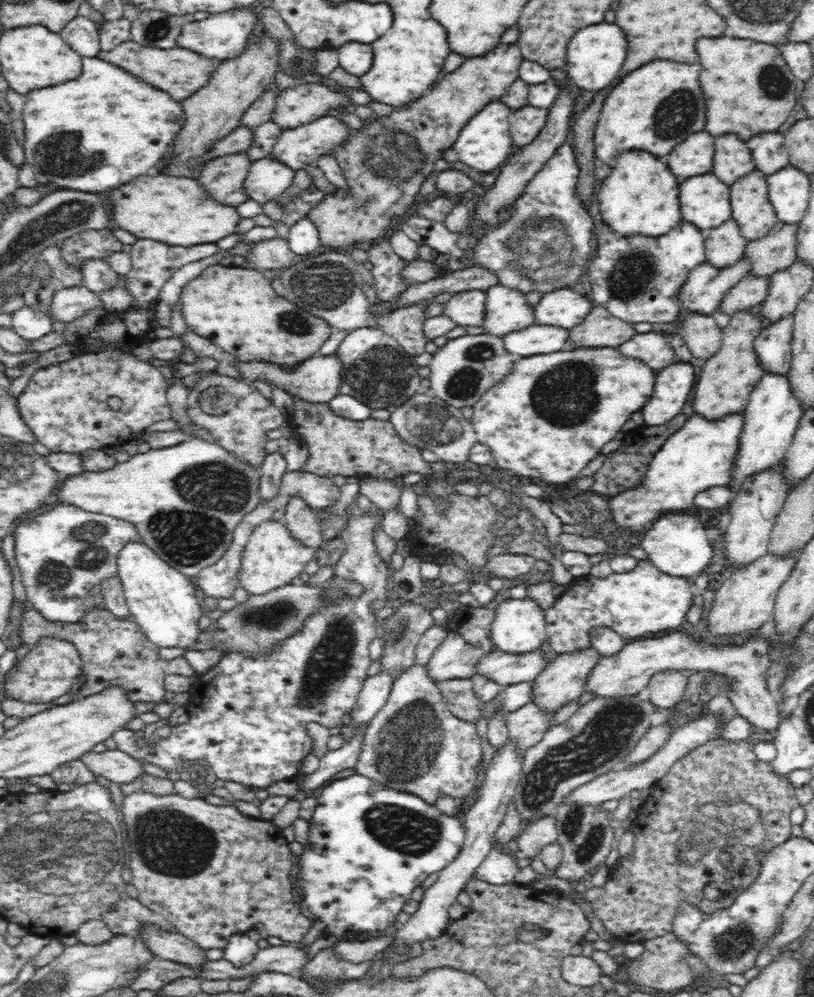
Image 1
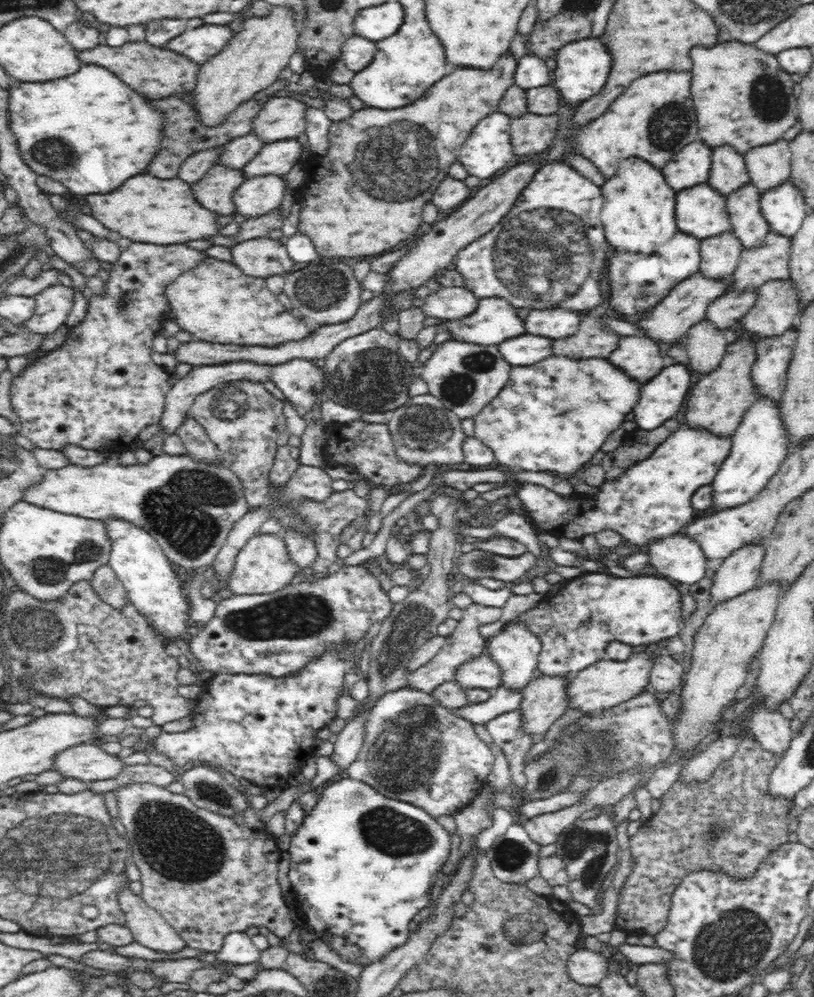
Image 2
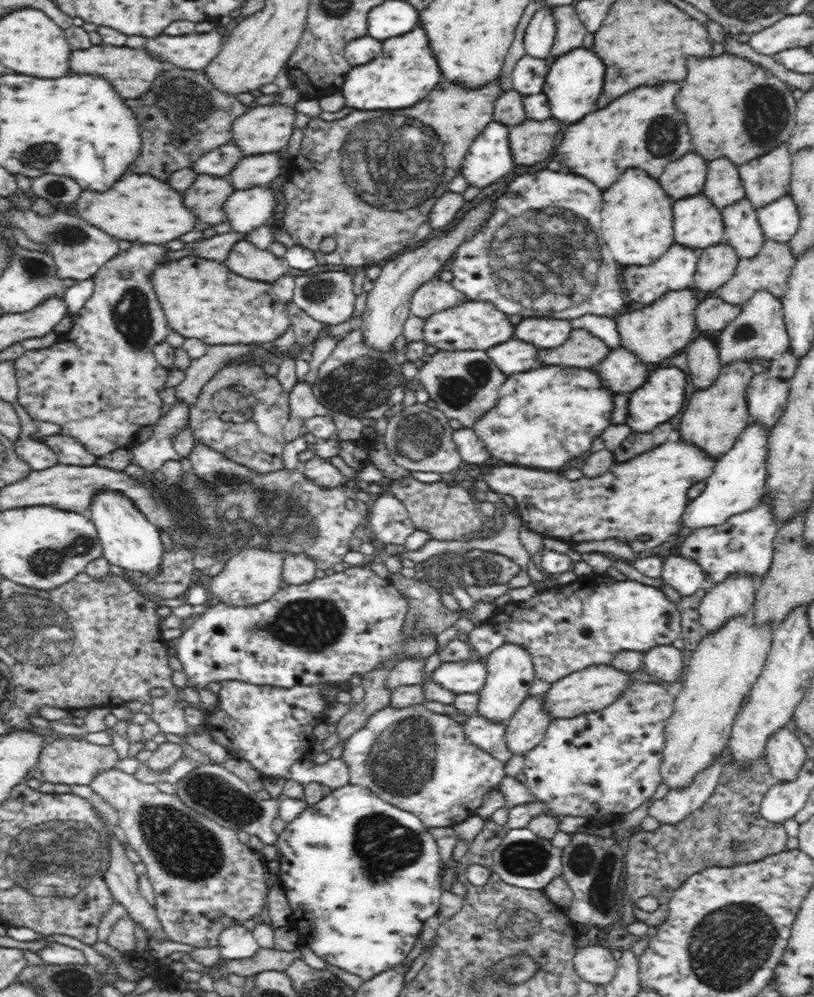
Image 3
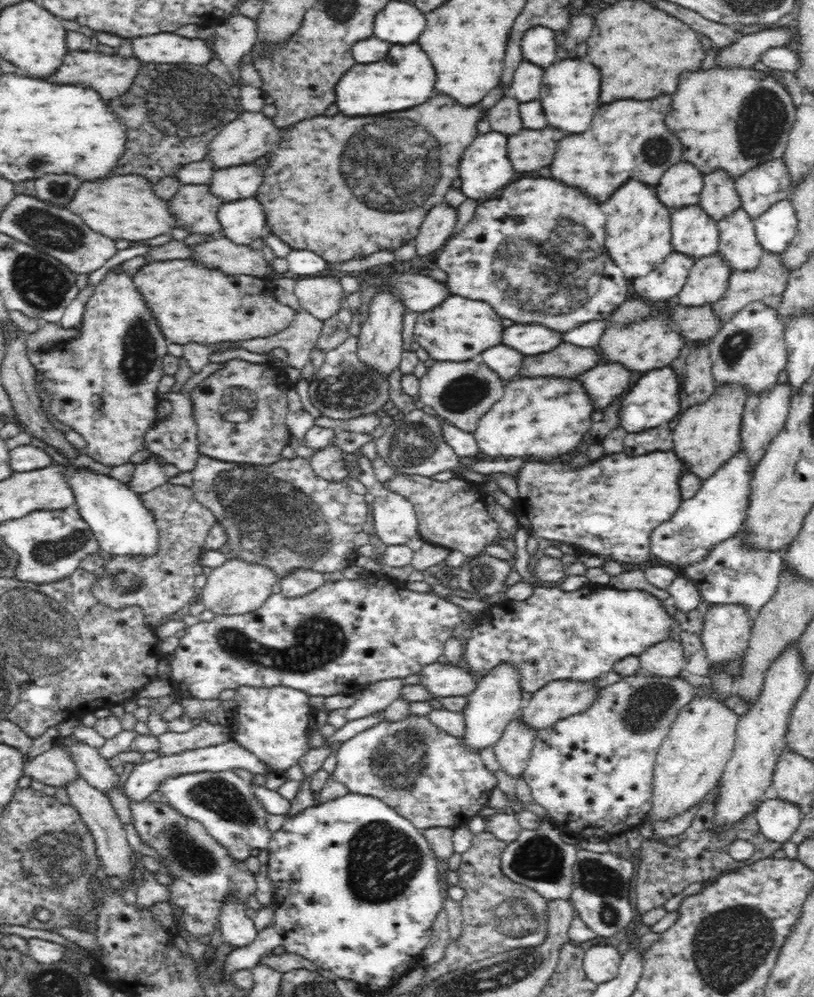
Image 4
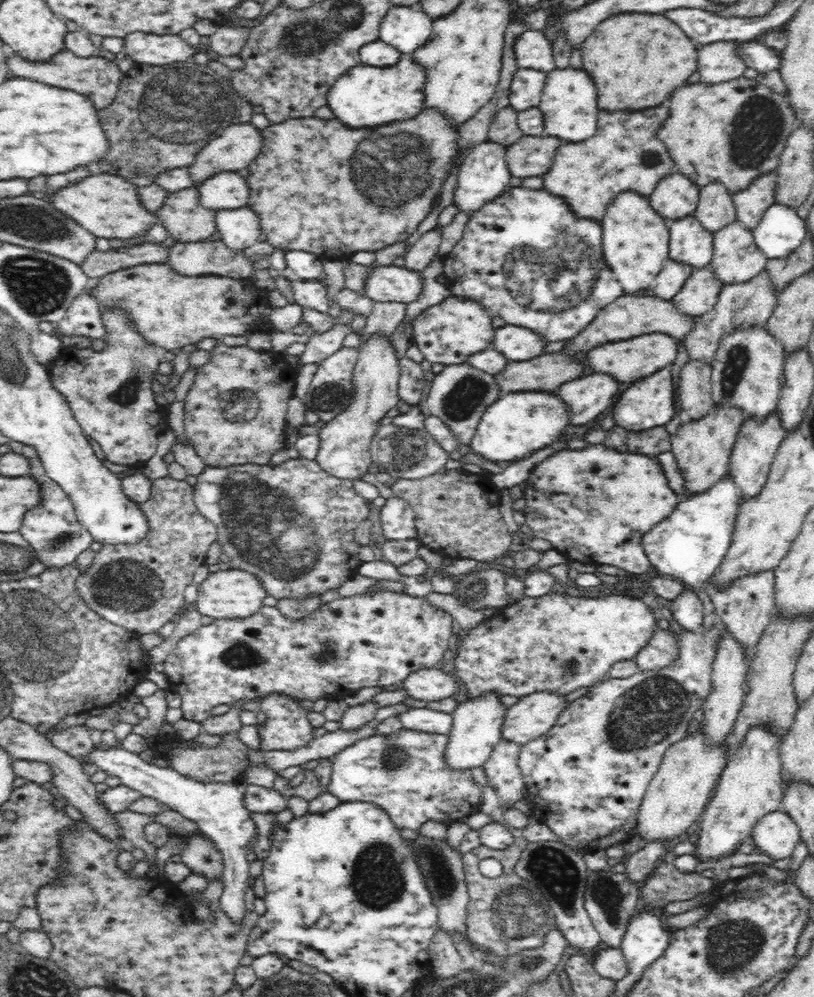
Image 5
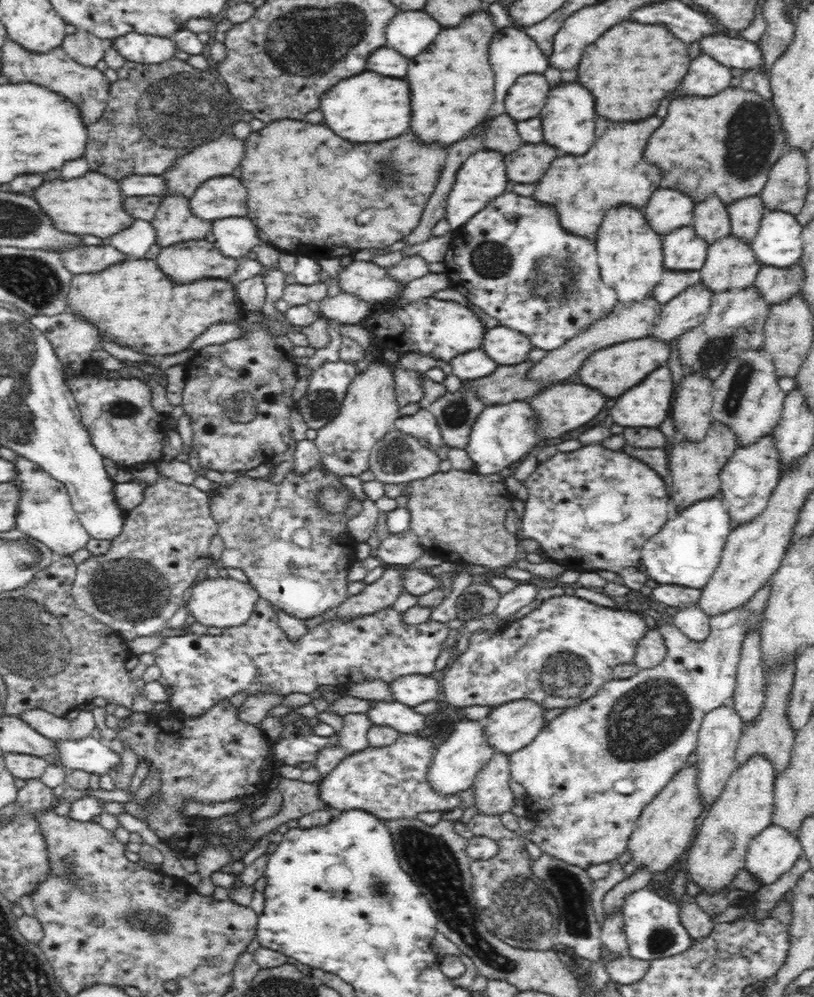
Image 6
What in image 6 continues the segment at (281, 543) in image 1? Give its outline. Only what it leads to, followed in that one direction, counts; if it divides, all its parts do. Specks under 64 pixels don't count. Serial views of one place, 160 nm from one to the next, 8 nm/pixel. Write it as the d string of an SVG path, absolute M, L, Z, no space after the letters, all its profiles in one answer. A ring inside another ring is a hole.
M210 577L192 586L192 594L189 594L186 604L196 622L224 629L244 624L260 598L260 593L248 581L238 581L231 577Z

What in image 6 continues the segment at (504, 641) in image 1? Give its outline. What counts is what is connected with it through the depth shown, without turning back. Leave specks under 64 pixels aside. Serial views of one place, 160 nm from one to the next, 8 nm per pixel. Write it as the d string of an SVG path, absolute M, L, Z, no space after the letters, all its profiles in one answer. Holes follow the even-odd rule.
M466 717L454 724L453 732L436 747L427 778L432 789L441 794L463 793L473 786L475 776L490 762L495 749L488 745L483 732L484 721Z

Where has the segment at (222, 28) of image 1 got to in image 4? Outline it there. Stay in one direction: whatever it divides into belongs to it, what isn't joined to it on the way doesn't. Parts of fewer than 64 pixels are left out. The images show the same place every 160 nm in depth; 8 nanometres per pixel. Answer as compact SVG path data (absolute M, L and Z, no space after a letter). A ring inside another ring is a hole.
M158 33L132 40L134 54L142 63L160 65L184 63L206 66L216 56L210 41L174 33Z

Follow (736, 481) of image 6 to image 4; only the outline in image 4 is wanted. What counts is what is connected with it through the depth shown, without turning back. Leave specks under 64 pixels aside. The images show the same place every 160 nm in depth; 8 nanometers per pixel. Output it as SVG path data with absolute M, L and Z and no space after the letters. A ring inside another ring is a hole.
M788 382L781 383L765 391L764 394L747 394L741 424L741 447L749 456L750 467L753 471L767 454L772 440L779 436L789 418L790 405L794 390Z

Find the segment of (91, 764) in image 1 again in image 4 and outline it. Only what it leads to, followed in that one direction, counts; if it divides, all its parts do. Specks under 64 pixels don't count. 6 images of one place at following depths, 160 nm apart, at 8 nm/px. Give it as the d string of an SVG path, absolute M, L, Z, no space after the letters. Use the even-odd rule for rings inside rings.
M72 735L60 737L50 749L25 762L25 775L56 787L64 787L68 782L82 777L69 754L71 749L65 748L66 745L72 746L72 742L78 742Z

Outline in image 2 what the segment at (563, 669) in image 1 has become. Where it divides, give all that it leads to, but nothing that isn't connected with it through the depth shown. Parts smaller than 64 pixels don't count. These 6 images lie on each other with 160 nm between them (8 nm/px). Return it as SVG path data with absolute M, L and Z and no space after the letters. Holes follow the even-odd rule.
M542 674L524 686L519 710L527 734L536 737L545 734L552 723L569 709L567 686L571 677Z

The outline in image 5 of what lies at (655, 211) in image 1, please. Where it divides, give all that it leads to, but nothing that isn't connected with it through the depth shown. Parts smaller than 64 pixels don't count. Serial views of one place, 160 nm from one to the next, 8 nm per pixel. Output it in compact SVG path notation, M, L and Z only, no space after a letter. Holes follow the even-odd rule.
M620 194L620 198L616 198L612 206L608 206L608 214L602 218L604 260L621 284L625 295L643 293L655 276L668 266L668 223L653 210L649 197L640 198L640 194Z

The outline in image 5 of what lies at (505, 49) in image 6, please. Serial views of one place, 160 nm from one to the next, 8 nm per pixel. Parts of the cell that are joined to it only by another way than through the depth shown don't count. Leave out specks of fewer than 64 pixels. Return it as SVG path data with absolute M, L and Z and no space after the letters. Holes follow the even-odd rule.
M528 29L514 44L519 68L534 68L548 73L556 68L552 58L553 44L542 30Z

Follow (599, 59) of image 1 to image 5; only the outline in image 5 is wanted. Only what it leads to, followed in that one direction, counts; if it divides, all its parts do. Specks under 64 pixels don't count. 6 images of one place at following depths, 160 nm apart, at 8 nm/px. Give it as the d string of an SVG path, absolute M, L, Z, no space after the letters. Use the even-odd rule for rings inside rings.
M555 68L547 73L539 109L543 114L547 136L558 136L568 142L582 142L596 132L598 104L594 82L584 74L582 68Z

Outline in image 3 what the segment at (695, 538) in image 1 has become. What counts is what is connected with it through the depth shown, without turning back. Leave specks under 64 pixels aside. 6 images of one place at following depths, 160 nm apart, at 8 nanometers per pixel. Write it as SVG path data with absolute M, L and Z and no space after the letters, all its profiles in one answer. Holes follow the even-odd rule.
M681 554L660 555L662 558L662 580L680 594L693 594L704 582L701 566L693 558L685 558Z

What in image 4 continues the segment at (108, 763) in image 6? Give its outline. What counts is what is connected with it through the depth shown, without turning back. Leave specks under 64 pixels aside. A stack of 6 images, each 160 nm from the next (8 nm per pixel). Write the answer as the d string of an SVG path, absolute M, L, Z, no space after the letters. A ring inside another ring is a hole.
M229 770L216 772L195 772L168 777L160 782L158 788L172 805L184 817L201 822L205 829L227 849L232 857L243 862L252 848L268 848L273 833L267 827L267 816L260 800L254 794L253 785L240 775ZM236 895L225 903L219 922L223 944L233 951L250 946L253 940L258 938L253 920L246 916L245 906L241 904L240 899L236 899Z

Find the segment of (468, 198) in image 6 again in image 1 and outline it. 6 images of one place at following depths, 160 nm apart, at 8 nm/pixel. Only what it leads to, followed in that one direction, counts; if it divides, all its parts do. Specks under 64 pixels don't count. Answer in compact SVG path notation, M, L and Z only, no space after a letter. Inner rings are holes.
M496 98L488 104L484 104L484 109L470 118L470 121L460 130L453 146L453 149L458 153L460 162L476 171L490 173L511 156L512 145L514 145L509 133L508 122L511 110L509 106Z

